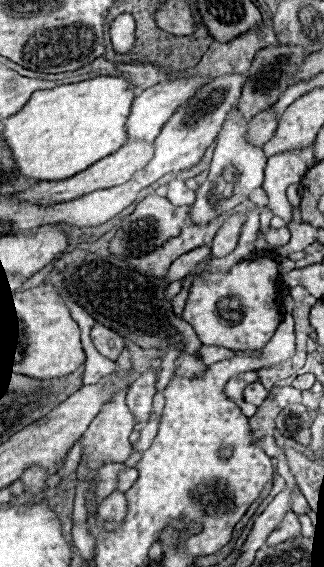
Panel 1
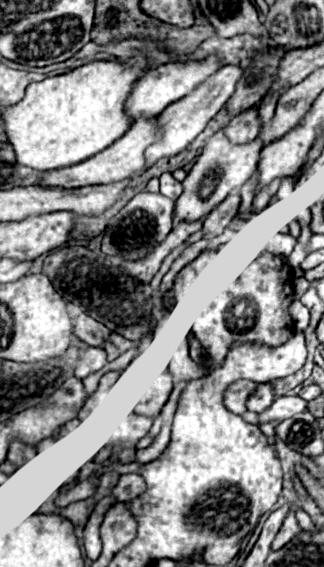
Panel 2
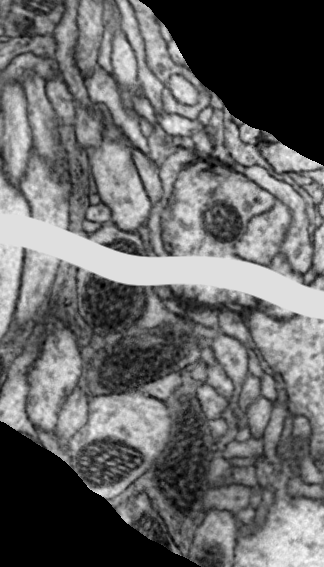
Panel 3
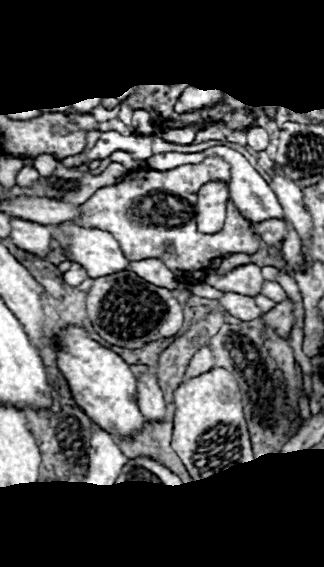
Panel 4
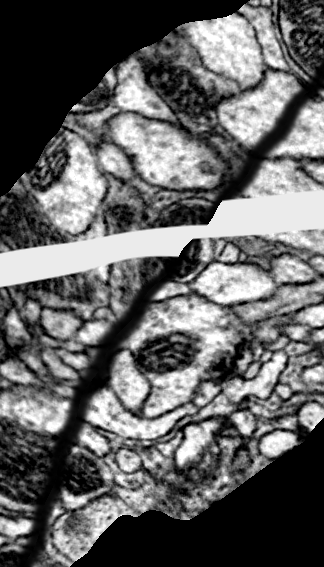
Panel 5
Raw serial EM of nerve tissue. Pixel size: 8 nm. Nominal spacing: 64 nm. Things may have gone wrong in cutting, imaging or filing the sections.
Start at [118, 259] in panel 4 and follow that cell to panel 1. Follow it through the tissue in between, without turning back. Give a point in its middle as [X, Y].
[237, 168]

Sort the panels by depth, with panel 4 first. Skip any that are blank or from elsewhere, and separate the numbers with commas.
4, 5, 3, 2, 1

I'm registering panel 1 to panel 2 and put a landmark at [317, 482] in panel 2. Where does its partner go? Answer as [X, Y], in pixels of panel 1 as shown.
[312, 477]

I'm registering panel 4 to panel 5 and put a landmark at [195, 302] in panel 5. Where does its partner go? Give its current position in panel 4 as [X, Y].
[127, 244]

